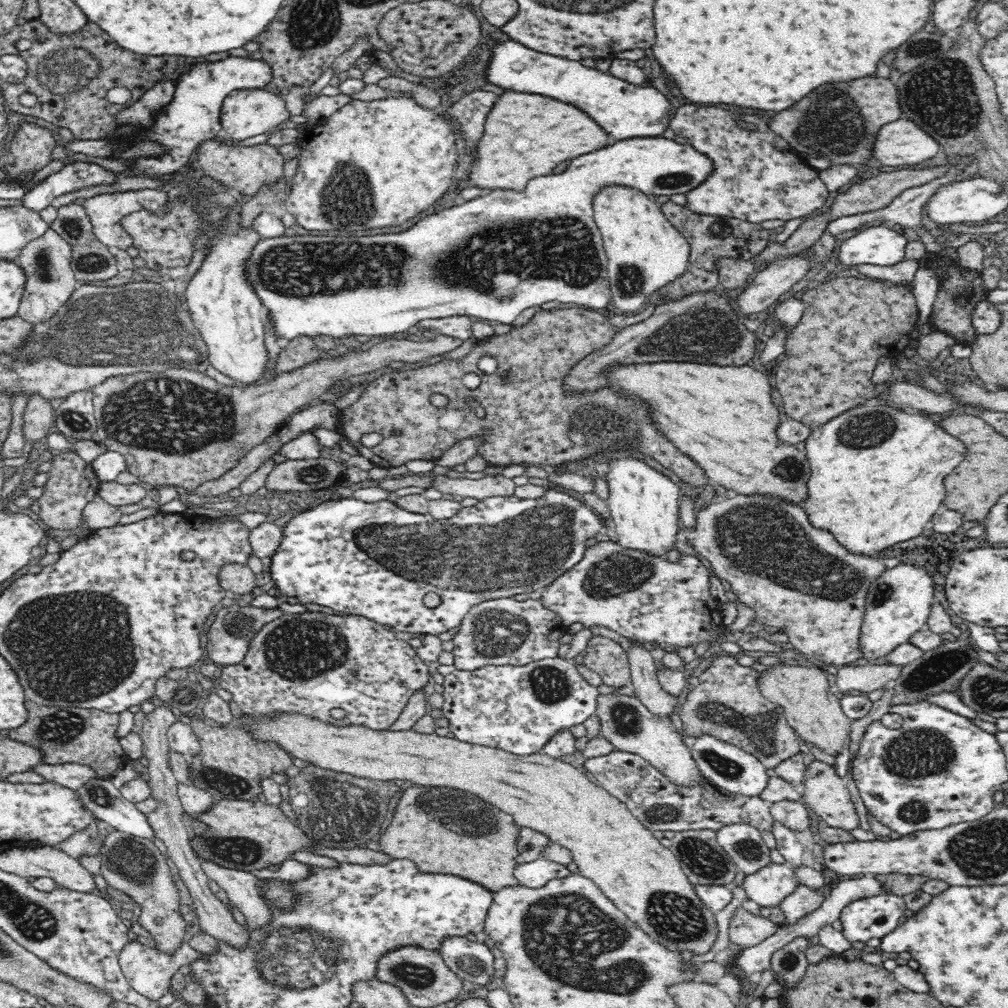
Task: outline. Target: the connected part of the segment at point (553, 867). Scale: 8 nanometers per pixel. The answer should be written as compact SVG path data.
M540 856L536 860L516 865L514 876L520 886L542 888L554 878L566 878L570 873L565 865Z

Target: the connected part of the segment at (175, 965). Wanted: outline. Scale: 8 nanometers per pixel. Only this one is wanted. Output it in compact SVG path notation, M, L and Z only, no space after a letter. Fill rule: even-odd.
M131 940L123 946L122 952L118 954L118 963L128 984L138 992L138 994L150 1000L158 1001L168 992L169 988L171 988L170 980L172 980L172 976L174 976L182 966L200 960L206 963L209 962L209 957L206 956L205 953L200 953L198 950L195 950L195 947L191 947L189 943L182 943L175 949L172 954L167 954L163 952L163 950L156 949L156 947L150 947L140 941Z

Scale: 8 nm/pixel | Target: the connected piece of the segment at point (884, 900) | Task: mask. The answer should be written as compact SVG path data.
M888 892L852 901L839 916L842 933L851 943L881 939L900 925L906 908L903 897Z

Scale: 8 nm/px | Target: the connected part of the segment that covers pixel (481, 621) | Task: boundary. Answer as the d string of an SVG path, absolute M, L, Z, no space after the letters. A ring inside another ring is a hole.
M514 597L487 600L470 607L453 635L453 665L458 670L476 670L484 666L524 666L543 658L557 656L558 637L566 632L556 615L538 599L516 601Z

